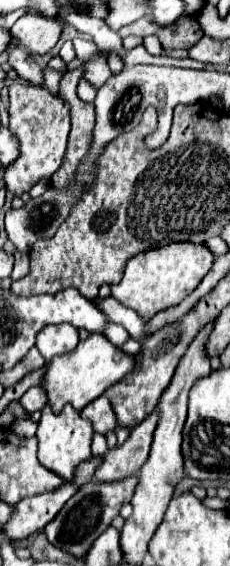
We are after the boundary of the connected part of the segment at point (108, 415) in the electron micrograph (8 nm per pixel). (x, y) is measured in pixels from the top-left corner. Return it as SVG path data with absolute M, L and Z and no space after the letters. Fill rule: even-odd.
M100 395L92 403L88 403L80 411L80 415L84 415L86 419L90 419L92 425L94 425L94 431L102 433L102 435L106 435L106 431L110 431L110 429L114 429L118 425L116 417L114 417L114 411L110 407L110 401L104 395Z

